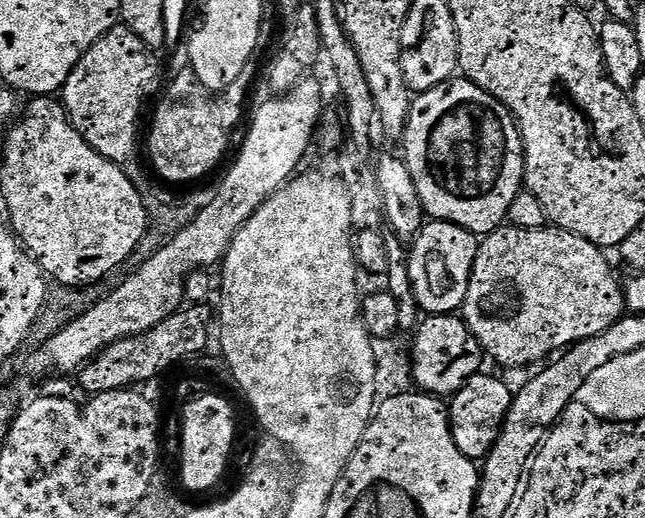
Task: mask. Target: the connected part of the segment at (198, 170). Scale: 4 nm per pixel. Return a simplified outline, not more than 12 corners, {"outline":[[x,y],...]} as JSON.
{"outline":[[184,70],[148,132],[162,179],[188,184],[223,162],[244,83],[217,94]]}

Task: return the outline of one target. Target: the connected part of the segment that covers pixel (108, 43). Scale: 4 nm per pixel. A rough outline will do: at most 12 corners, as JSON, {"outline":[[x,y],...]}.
{"outline":[[126,26],[74,66],[63,111],[98,154],[137,155],[157,53]]}

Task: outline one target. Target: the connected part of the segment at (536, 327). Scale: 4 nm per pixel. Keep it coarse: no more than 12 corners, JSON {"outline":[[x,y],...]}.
{"outline":[[483,237],[462,319],[489,361],[539,365],[626,316],[598,246]]}

